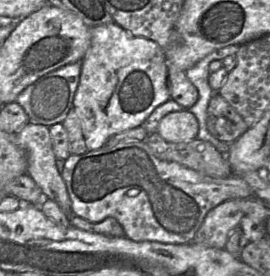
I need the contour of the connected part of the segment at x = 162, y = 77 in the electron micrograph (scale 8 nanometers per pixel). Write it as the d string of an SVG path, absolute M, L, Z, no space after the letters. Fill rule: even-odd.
M115 22L90 27L90 44L83 60L81 61L80 80L74 95L72 105L72 108L76 111L80 119L83 136L85 138L88 151L101 148L106 144L108 139L110 139L115 134L141 126L155 108L165 103L169 99L170 91L168 86L168 63L165 58L164 50L156 42L144 37L134 36Z

